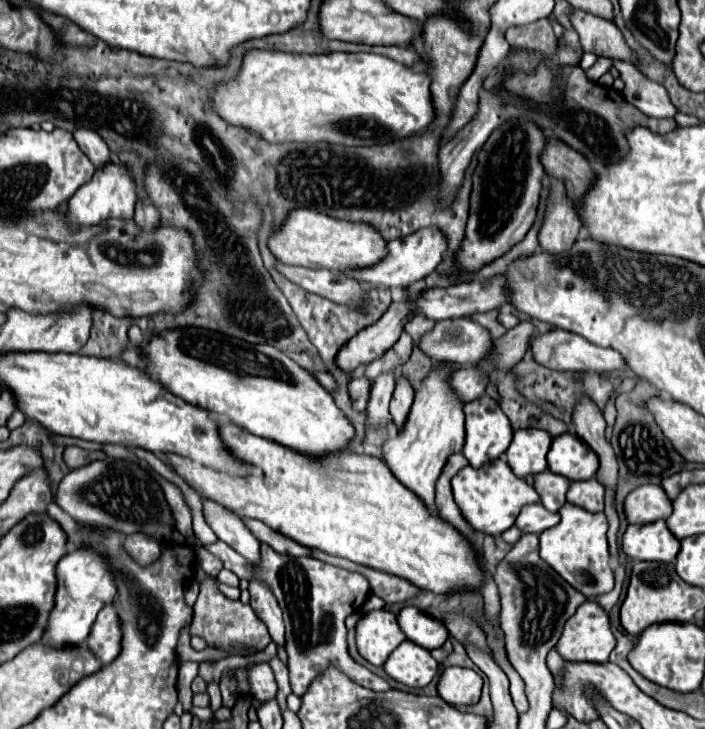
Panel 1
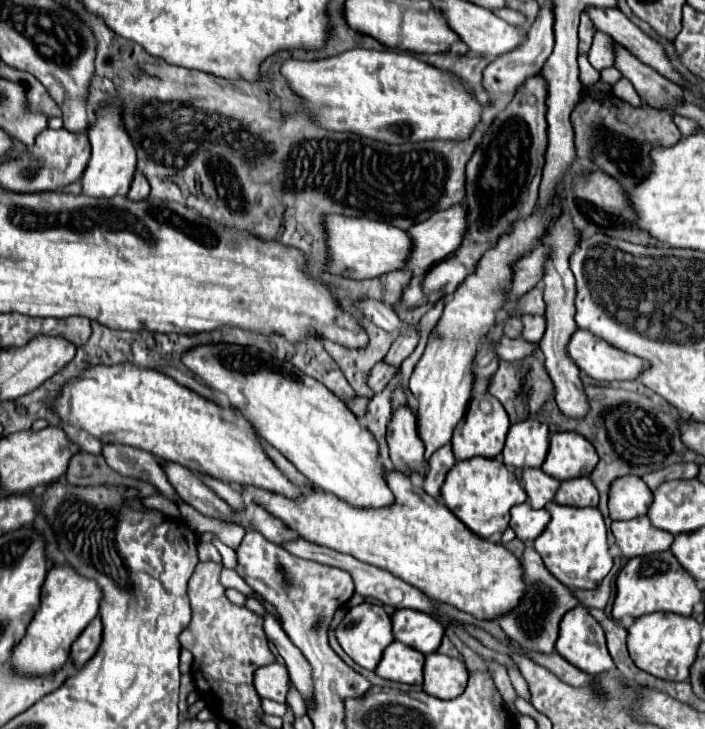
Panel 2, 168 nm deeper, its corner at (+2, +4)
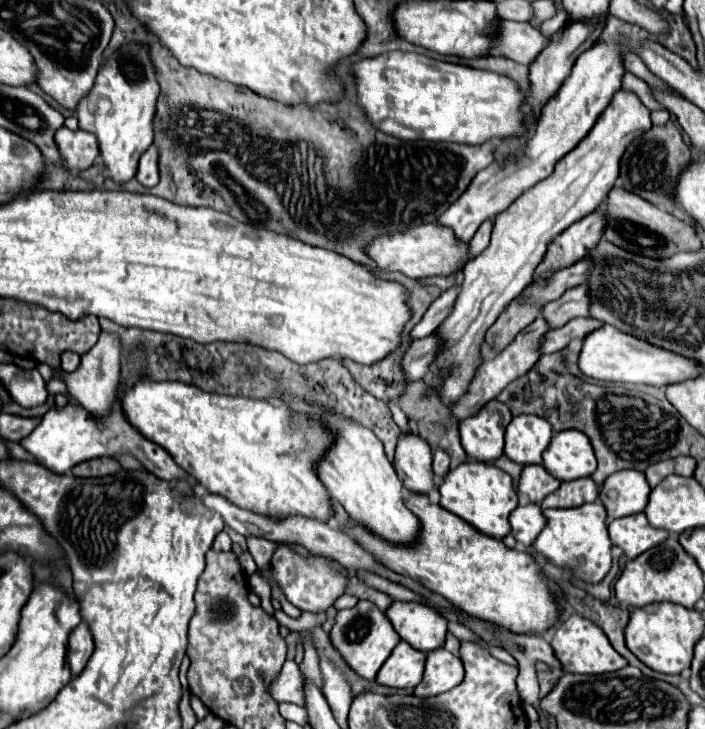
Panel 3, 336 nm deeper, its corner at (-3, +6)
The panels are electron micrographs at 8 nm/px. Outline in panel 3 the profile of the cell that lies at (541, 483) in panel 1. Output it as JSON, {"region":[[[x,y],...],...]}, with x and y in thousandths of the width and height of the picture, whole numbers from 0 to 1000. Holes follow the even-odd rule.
{"region":[[[748,636],[739,647],[736,678],[745,678],[753,689],[767,691],[767,686],[793,669],[793,658],[784,656],[767,636]]]}

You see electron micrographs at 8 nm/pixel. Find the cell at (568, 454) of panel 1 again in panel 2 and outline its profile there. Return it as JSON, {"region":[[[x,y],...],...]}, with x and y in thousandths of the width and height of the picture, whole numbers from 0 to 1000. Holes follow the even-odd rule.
{"region":[[[789,593],[780,598],[780,617],[769,645],[791,658],[837,653],[848,636],[843,612],[820,593]]]}

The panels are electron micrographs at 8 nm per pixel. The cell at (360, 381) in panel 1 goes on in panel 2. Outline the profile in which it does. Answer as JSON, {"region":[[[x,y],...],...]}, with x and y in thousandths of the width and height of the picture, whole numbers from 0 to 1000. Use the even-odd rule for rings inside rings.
{"region":[[[536,497],[536,499],[525,508],[525,513],[522,513],[522,519],[519,519],[519,527],[525,529],[528,538],[542,538],[545,529],[553,524],[553,519],[556,519],[559,513],[562,513],[559,505],[553,505],[553,502],[545,499],[545,497]]]}

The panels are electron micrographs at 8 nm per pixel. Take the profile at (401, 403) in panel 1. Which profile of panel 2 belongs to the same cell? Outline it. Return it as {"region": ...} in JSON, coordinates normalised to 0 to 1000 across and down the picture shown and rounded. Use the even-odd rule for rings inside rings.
{"region":[[[565,557],[550,582],[550,612],[559,642],[567,647],[601,645],[601,609],[590,593],[590,573],[579,557]]]}

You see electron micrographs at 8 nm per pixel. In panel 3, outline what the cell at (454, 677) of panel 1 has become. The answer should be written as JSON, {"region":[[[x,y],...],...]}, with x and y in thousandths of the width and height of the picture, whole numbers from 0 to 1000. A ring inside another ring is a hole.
{"region":[[[623,889],[617,894],[606,897],[603,908],[603,927],[594,936],[594,941],[586,947],[589,955],[606,957],[628,952],[657,933],[657,911],[654,903],[634,894],[631,889]]]}

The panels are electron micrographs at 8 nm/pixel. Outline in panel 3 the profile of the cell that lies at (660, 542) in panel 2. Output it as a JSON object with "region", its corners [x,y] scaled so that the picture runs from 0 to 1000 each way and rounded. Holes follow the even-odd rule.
{"region":[[[895,705],[875,711],[864,719],[864,738],[872,749],[884,752],[889,765],[904,765],[915,754],[938,746],[949,730],[938,724],[923,724],[915,705]]]}

